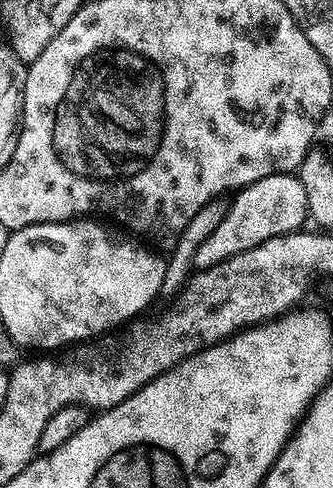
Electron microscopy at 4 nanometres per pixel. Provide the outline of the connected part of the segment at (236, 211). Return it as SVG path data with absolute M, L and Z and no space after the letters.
M274 172L234 193L225 218L221 218L221 226L217 226L217 230L213 230L213 234L209 234L197 249L194 267L202 270L217 266L217 262L225 262L233 258L233 254L241 254L245 250L253 250L253 246L261 246L261 242L269 242L269 238L300 231L308 220L305 186L298 175Z

